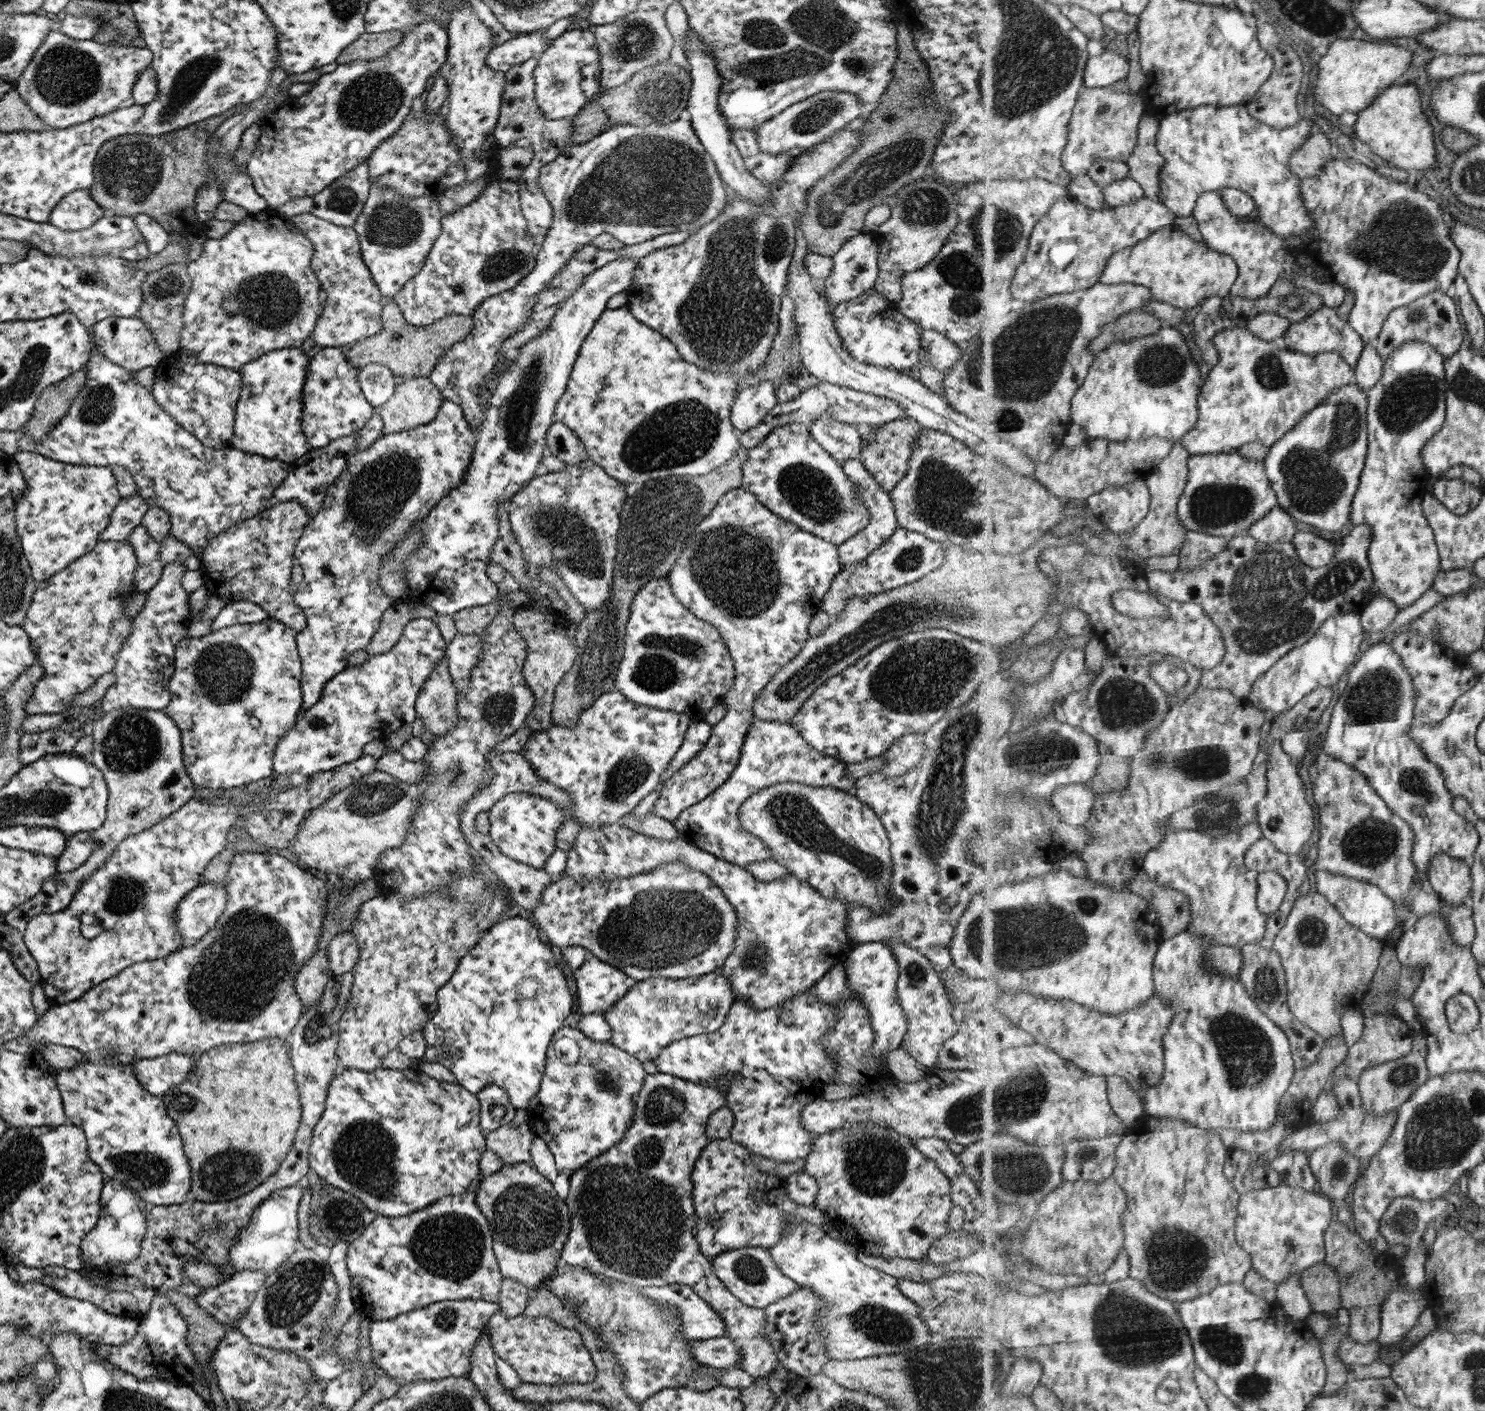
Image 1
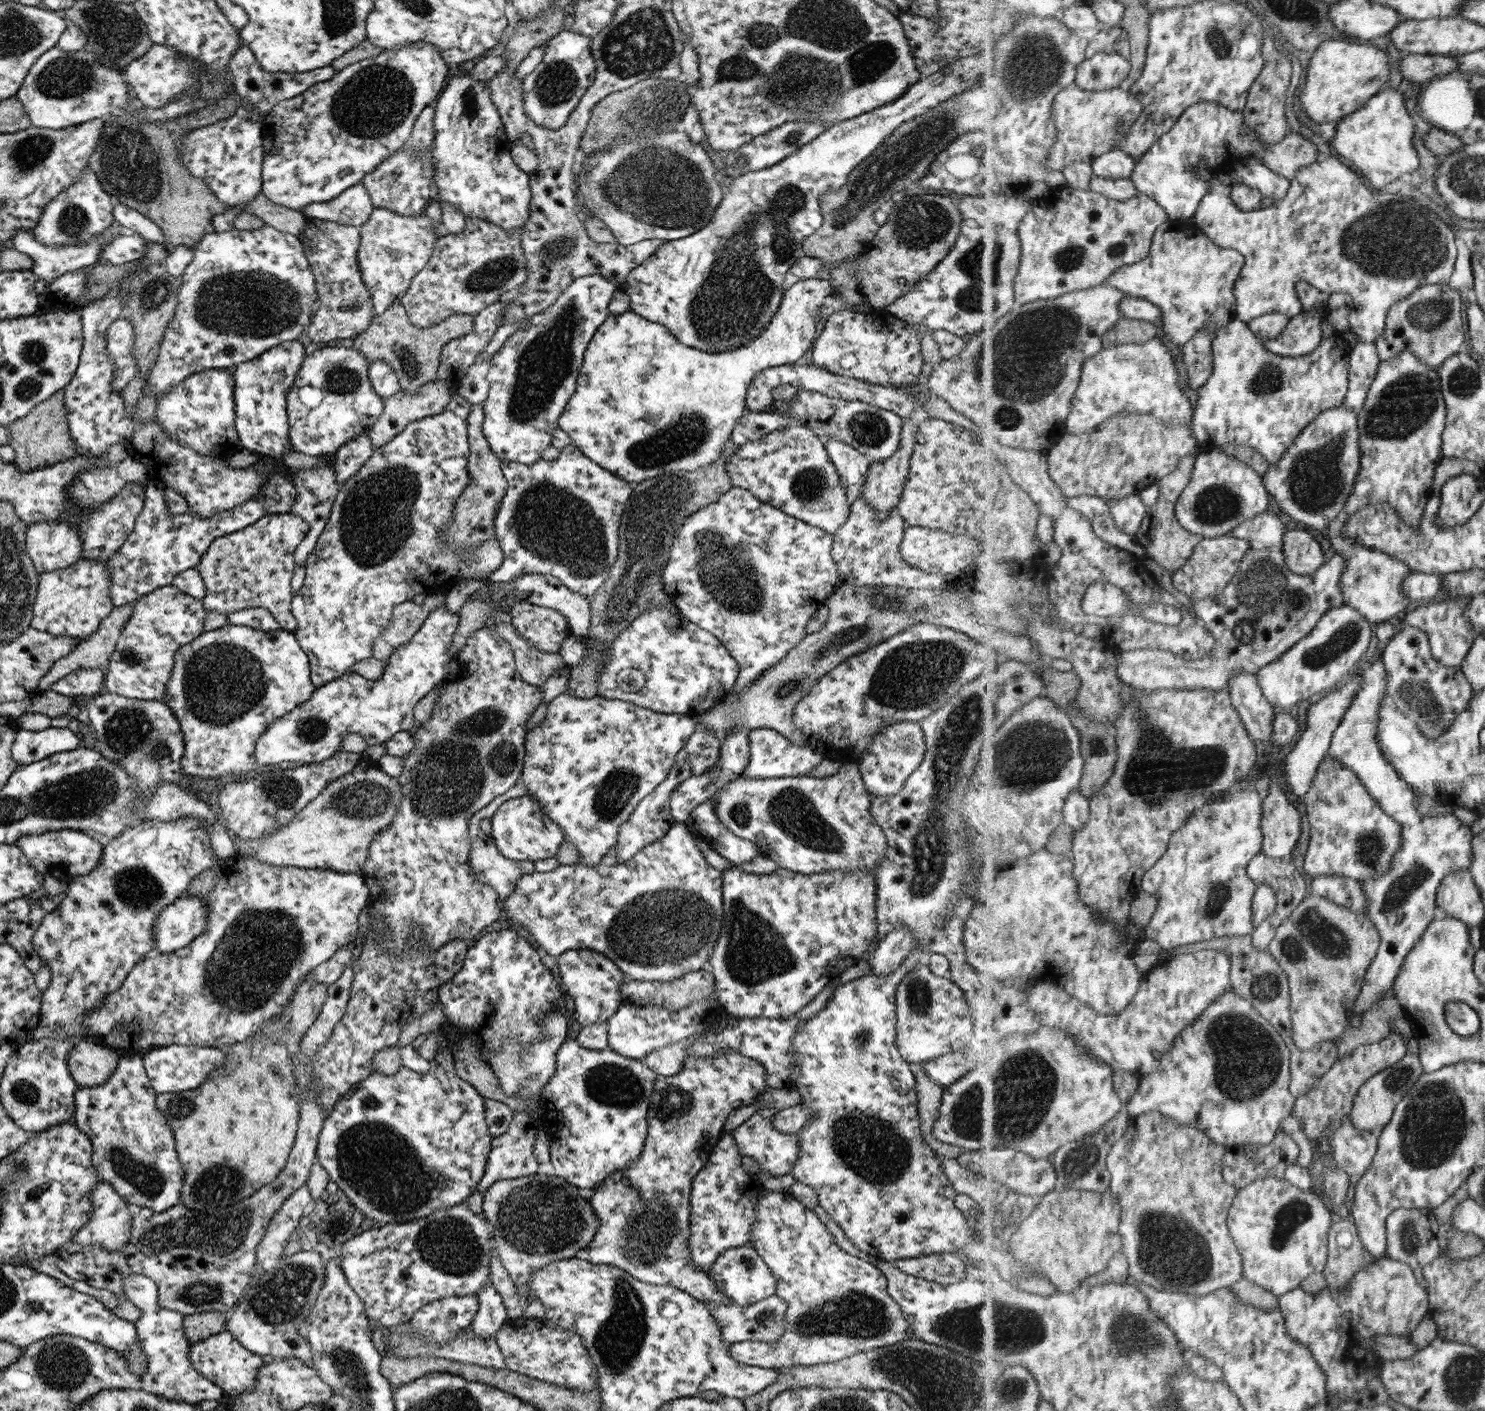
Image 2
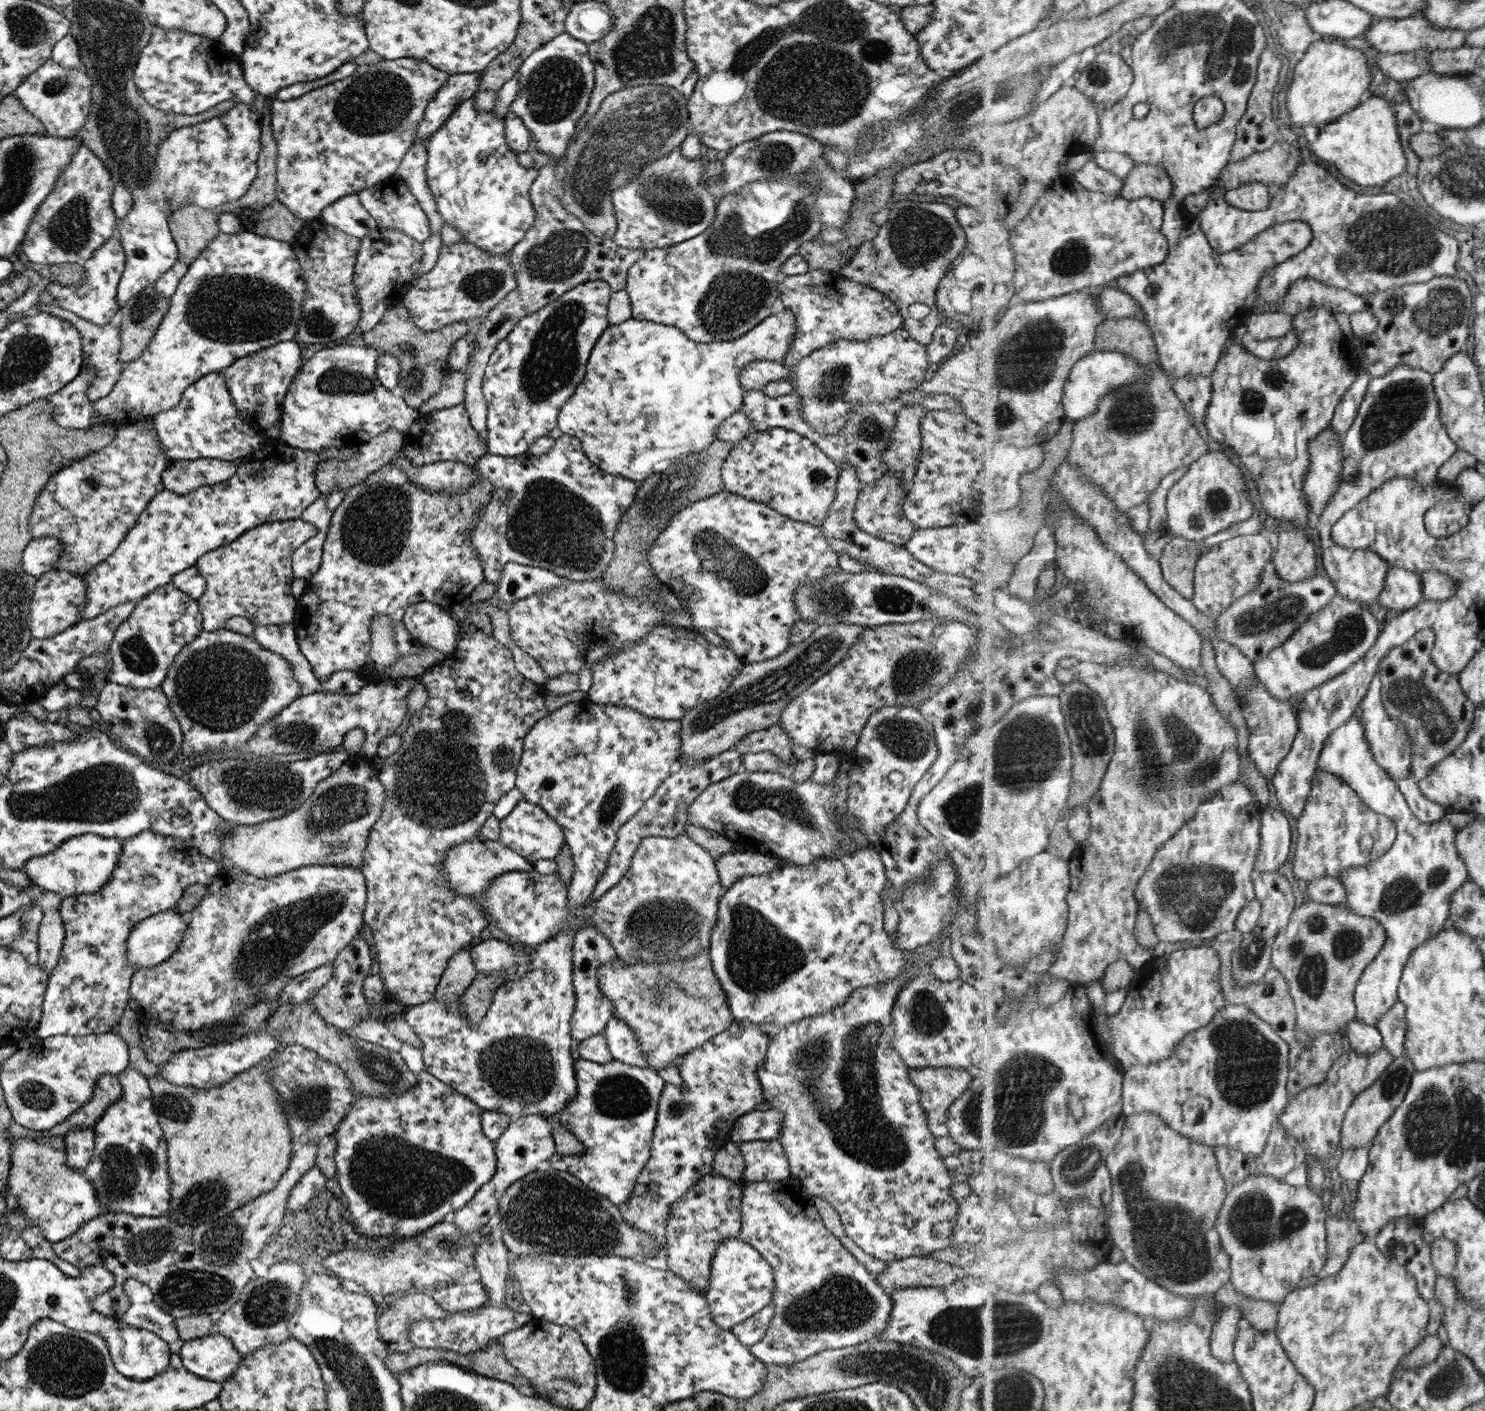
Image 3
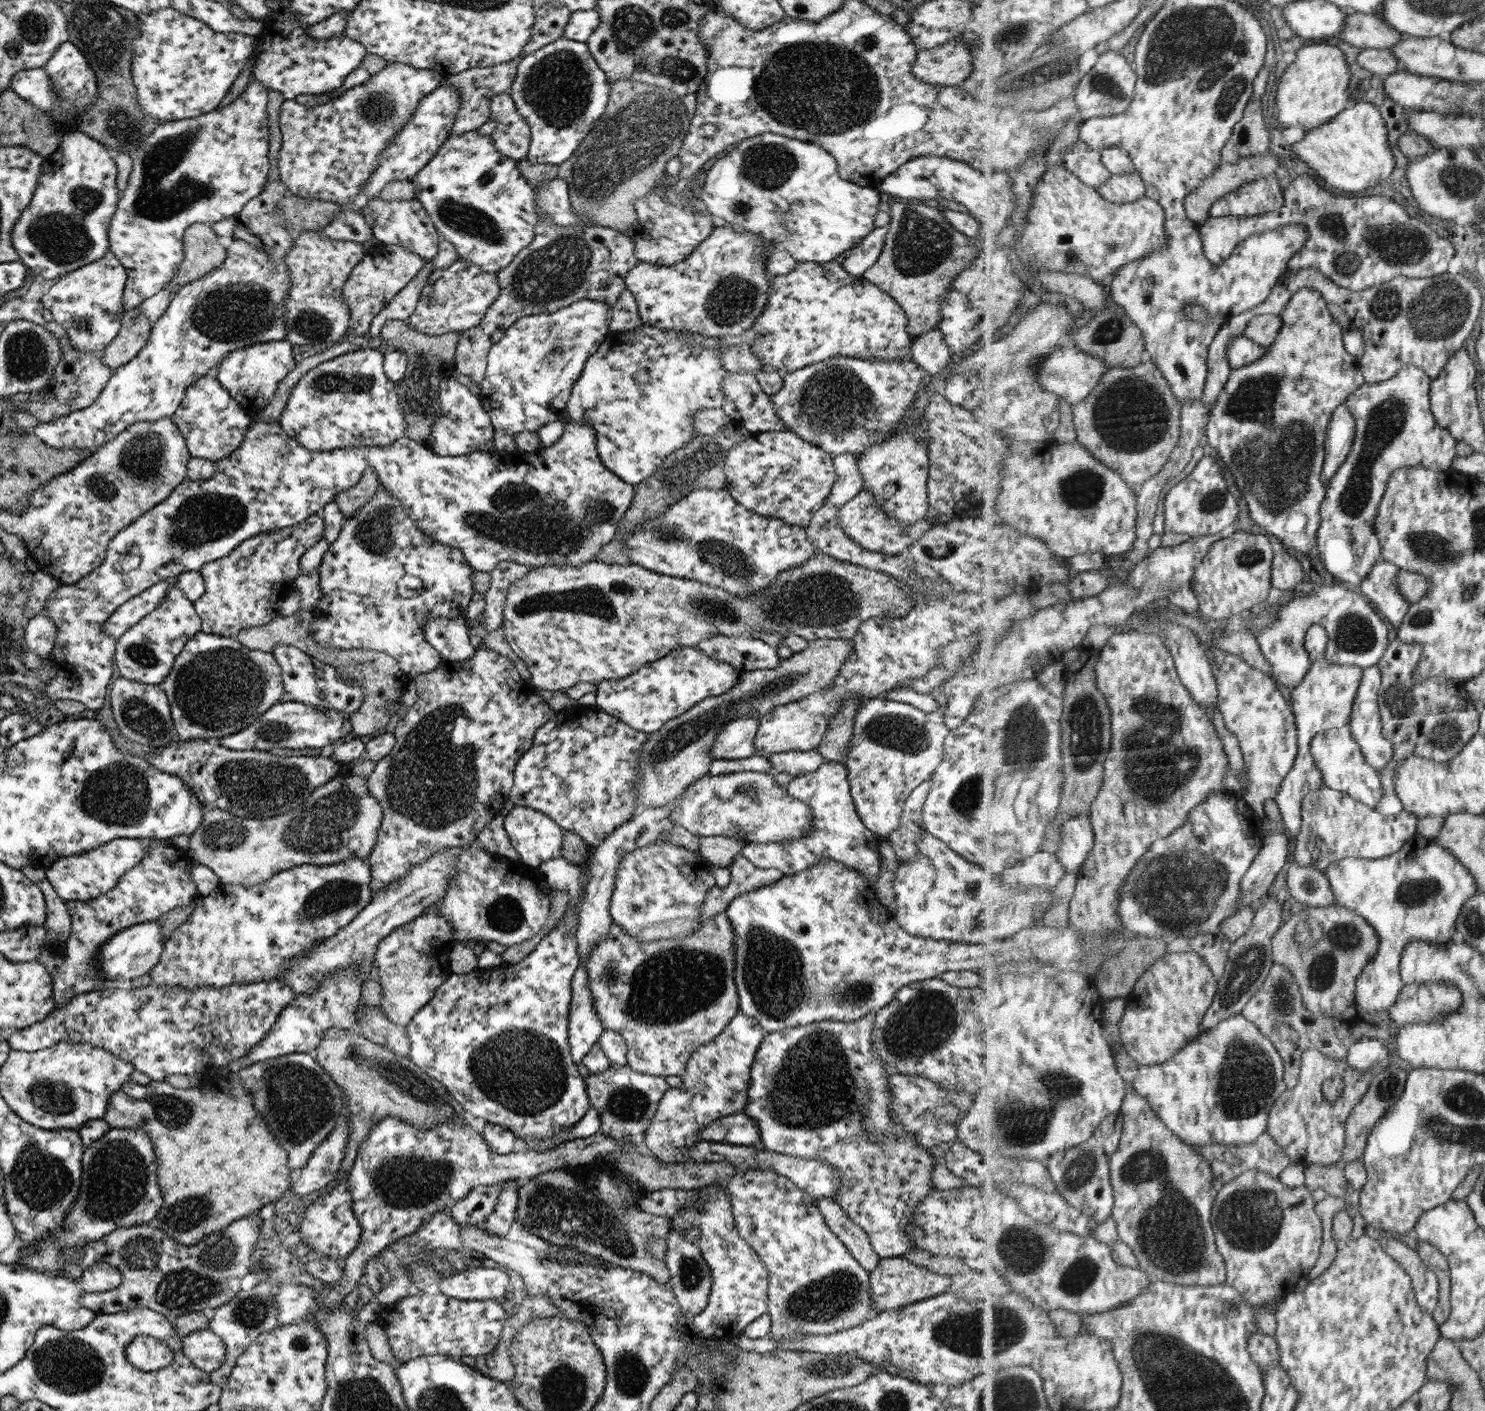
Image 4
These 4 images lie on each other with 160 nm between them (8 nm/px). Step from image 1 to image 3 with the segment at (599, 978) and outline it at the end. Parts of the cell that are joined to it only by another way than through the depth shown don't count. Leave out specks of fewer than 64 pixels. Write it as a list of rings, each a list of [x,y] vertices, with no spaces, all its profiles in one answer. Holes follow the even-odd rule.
[[[590,922],[573,935],[571,954],[574,1007],[569,1018],[570,1036],[579,1042],[602,1031],[607,1020],[612,1018],[611,1001],[599,990],[599,985],[596,982],[596,968],[600,964],[612,962],[616,954],[614,948],[610,947],[609,941],[597,932]]]

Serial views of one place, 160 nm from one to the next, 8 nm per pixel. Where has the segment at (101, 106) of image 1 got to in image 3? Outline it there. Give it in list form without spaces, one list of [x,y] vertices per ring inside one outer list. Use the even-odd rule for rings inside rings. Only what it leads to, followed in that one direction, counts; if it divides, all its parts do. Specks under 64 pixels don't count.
[[[49,59],[26,75],[11,94],[19,99],[29,114],[37,117],[47,134],[65,138],[77,134],[83,126],[92,103],[91,85],[83,66],[80,69],[66,69]]]

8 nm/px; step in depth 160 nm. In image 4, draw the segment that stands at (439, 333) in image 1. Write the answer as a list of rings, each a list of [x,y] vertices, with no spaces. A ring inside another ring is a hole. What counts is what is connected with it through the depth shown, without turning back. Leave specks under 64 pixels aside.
[[[389,320],[383,323],[379,341],[393,345],[395,351],[406,356],[406,372],[394,383],[397,404],[406,422],[404,436],[426,446],[430,442],[432,422],[438,417],[439,381],[453,374],[453,358],[460,332],[449,332],[439,336],[427,336],[416,332],[407,320]]]

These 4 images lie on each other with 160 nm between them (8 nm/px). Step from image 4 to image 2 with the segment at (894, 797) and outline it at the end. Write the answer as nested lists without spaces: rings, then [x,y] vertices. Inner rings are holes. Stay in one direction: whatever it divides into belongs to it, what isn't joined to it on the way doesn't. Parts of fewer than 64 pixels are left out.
[[[903,720],[882,728],[872,736],[871,743],[859,754],[856,762],[864,789],[869,792],[869,796],[877,795],[887,800],[886,798],[890,794],[895,794],[919,767],[923,754],[925,754],[925,739],[918,722]]]

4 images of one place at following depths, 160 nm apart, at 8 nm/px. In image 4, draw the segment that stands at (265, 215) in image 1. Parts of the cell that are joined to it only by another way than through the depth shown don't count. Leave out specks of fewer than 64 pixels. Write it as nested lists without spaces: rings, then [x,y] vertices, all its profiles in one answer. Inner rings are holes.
[[[230,238],[224,243],[225,260],[205,276],[185,284],[172,295],[169,306],[153,324],[150,337],[141,350],[131,360],[109,373],[108,381],[97,399],[88,408],[68,412],[49,422],[35,425],[33,433],[37,438],[53,448],[83,449],[90,454],[130,424],[171,416],[179,407],[185,389],[198,378],[211,375],[228,352],[249,344],[285,339],[283,301],[287,297],[289,278],[284,260],[275,264],[273,257],[239,239]]]

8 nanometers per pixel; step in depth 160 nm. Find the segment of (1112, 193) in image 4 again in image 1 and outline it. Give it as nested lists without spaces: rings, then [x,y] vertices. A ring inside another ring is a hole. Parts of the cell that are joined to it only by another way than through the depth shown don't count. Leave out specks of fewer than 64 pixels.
[[[1247,104],[1232,107],[1203,105],[1186,111],[1174,112],[1159,122],[1157,139],[1158,151],[1165,157],[1166,163],[1161,171],[1161,202],[1165,203],[1176,216],[1191,216],[1204,192],[1222,191],[1226,188],[1238,188],[1247,192],[1258,205],[1254,217],[1276,232],[1282,238],[1303,236],[1316,225],[1315,217],[1305,204],[1302,193],[1302,178],[1292,171],[1291,155],[1299,150],[1306,140],[1315,133],[1313,122],[1301,119],[1291,128],[1279,130],[1251,116]]]

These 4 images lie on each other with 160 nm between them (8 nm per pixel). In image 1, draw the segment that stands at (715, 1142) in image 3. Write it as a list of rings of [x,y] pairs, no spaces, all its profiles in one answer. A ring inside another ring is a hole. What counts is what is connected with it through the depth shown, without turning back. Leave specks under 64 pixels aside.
[[[655,1071],[653,1074],[647,1073],[643,1077],[641,1088],[636,1092],[633,1098],[634,1109],[631,1124],[626,1128],[626,1133],[620,1138],[619,1144],[612,1144],[612,1147],[609,1147],[607,1151],[598,1154],[594,1159],[588,1160],[583,1168],[578,1168],[574,1173],[568,1176],[568,1193],[566,1198],[560,1203],[565,1204],[568,1208],[571,1230],[569,1230],[569,1236],[567,1236],[565,1244],[563,1244],[563,1250],[561,1250],[560,1254],[560,1263],[571,1265],[571,1267],[583,1267],[591,1273],[597,1273],[606,1278],[619,1280],[621,1283],[629,1284],[629,1286],[637,1288],[637,1290],[639,1288],[659,1287],[667,1284],[683,1284],[683,1286],[691,1288],[691,1291],[696,1296],[699,1296],[701,1300],[705,1301],[707,1306],[710,1306],[722,1318],[724,1322],[724,1332],[726,1332],[724,1336],[738,1348],[738,1352],[741,1352],[741,1362],[739,1362],[738,1368],[742,1369],[743,1372],[746,1372],[749,1376],[765,1377],[778,1366],[778,1362],[772,1351],[770,1340],[764,1337],[764,1310],[745,1306],[723,1287],[723,1284],[721,1284],[719,1279],[714,1275],[711,1259],[700,1254],[693,1234],[695,1231],[696,1216],[691,1196],[692,1182],[690,1174],[703,1147],[707,1146],[707,1143],[710,1141],[705,1136],[707,1117],[711,1114],[711,1111],[724,1106],[724,1100],[726,1099],[726,1096],[724,1096],[724,1088],[731,1079],[732,1076],[726,1074],[726,1076],[724,1076],[722,1080],[718,1080],[714,1086],[705,1086],[704,1084],[693,1084],[688,1080],[677,1078],[672,1074],[663,1074],[659,1071]]]

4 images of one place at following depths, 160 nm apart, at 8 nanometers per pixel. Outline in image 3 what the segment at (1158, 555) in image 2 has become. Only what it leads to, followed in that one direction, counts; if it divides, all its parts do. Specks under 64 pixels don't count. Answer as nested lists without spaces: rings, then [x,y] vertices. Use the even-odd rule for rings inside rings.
[[[1166,530],[1172,534],[1172,539],[1166,544],[1161,553],[1160,564],[1164,572],[1164,579],[1177,589],[1187,600],[1192,600],[1194,595],[1194,574],[1200,558],[1203,556],[1202,544],[1200,541],[1187,540],[1184,536],[1173,534],[1171,530]]]

